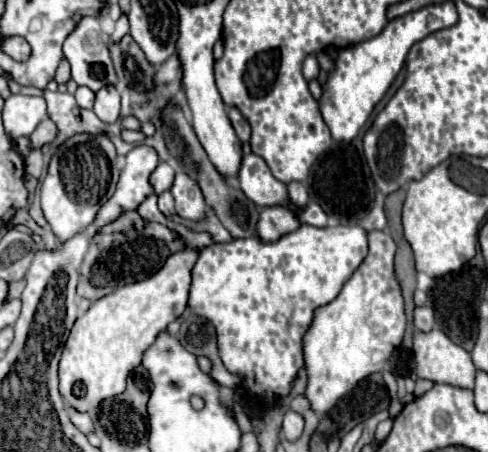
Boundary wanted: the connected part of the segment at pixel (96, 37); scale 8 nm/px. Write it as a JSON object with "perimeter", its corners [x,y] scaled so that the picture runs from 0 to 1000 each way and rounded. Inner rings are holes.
{"perimeter":[[[172,38],[164,46],[164,55],[135,82],[131,91],[131,126],[139,131],[139,139],[148,144],[148,175],[160,188],[172,188],[180,197],[189,197],[193,206],[217,188],[238,188],[238,162],[230,148],[230,131],[221,117],[221,77],[205,64],[201,42],[193,38]]]}

